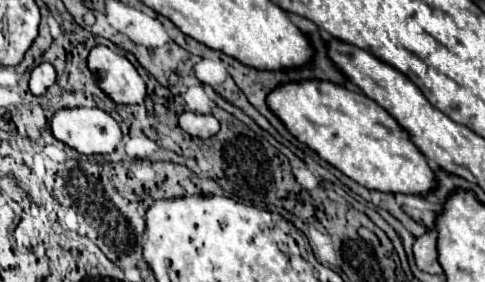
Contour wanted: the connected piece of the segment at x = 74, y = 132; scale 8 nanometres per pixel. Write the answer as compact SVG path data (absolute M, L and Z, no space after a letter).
M62 108L50 126L54 138L82 154L110 154L122 138L118 122L100 108Z

